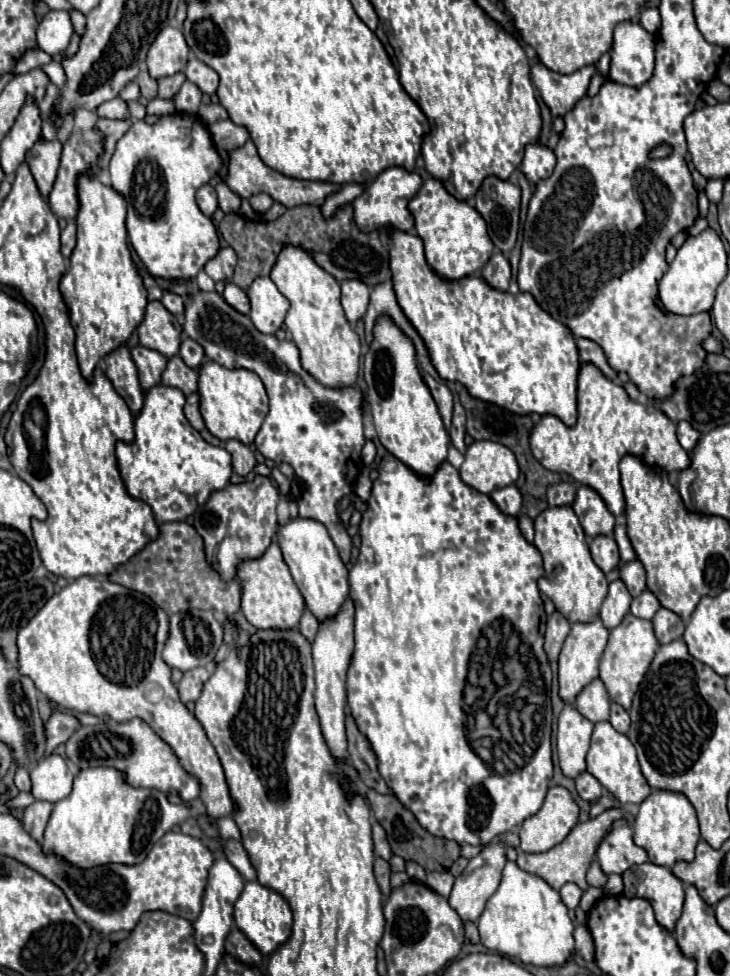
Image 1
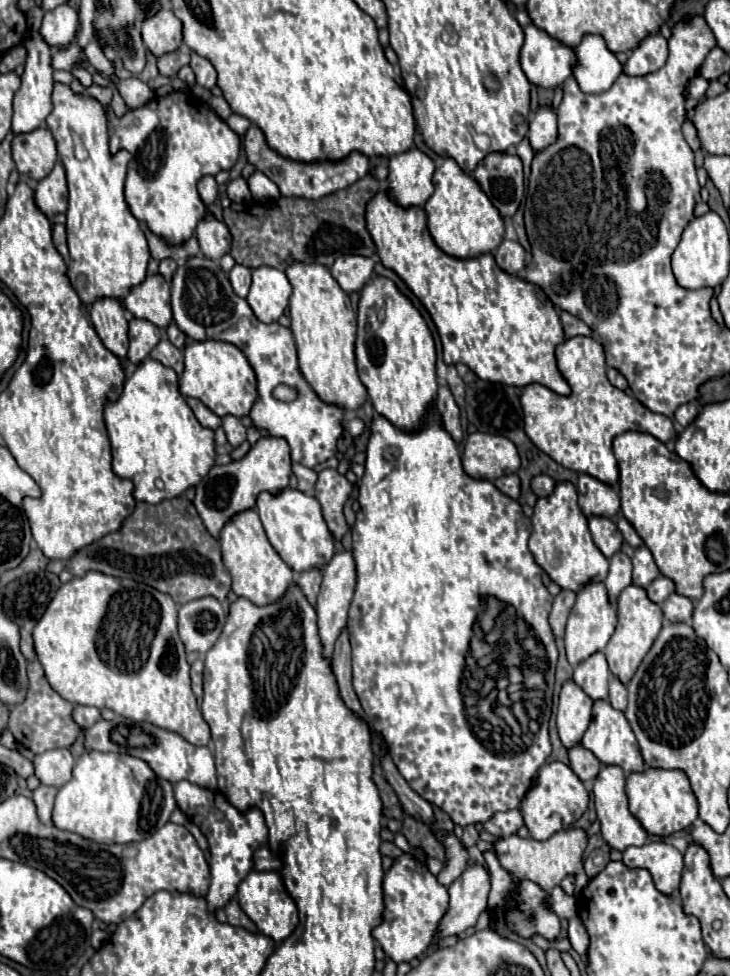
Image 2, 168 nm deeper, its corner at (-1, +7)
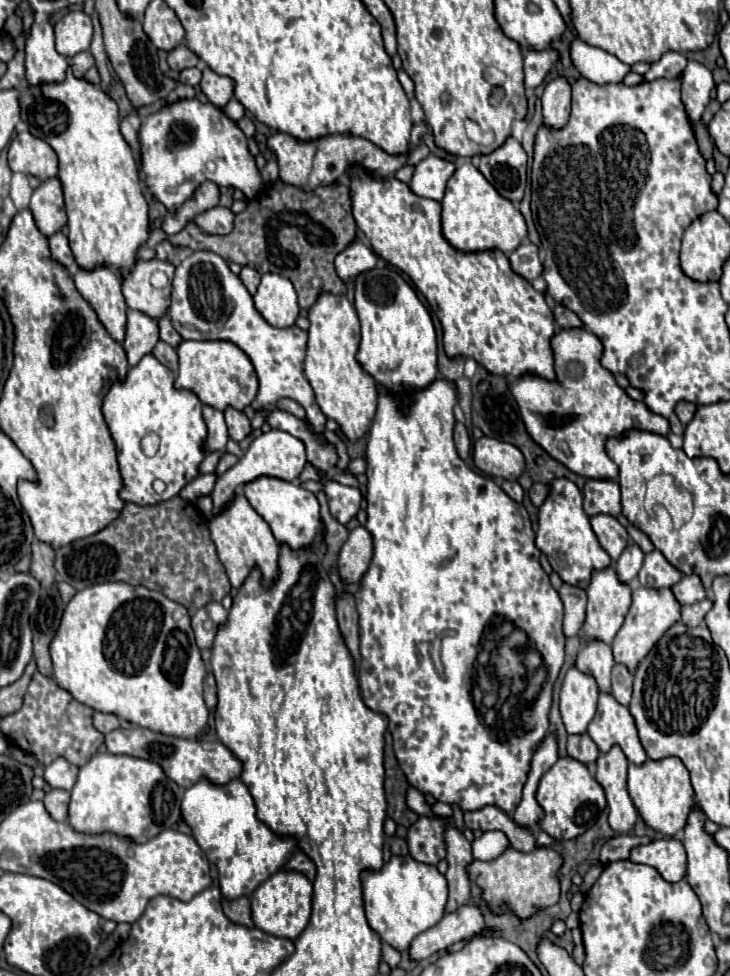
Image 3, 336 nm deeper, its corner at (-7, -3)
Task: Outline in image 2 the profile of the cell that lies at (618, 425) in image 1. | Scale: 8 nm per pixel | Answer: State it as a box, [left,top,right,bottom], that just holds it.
[519,335,677,485]

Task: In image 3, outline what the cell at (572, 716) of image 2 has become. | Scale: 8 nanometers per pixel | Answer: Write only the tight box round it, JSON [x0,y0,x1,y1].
[561,667,599,735]

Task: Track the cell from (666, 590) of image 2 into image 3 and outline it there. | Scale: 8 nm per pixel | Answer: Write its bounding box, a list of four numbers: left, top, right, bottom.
[671,575,707,605]

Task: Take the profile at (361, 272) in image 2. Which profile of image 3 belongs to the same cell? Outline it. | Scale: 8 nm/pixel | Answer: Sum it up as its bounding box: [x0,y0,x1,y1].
[335,239,377,283]

